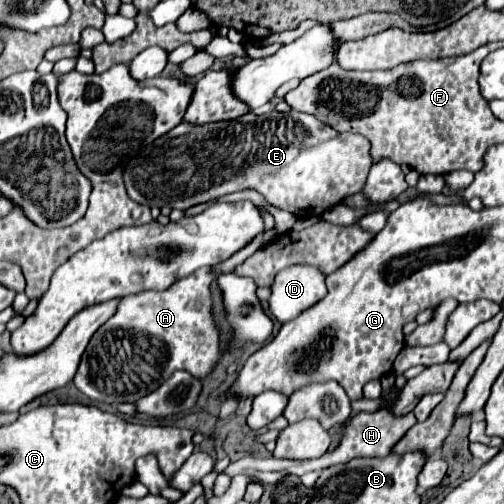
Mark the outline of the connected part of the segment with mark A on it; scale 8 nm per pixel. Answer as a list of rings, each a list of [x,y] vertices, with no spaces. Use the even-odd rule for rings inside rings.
[[[206,267],[174,281],[166,291],[142,291],[120,299],[114,319],[90,339],[74,377],[74,385],[92,401],[110,405],[136,403],[158,389],[174,371],[188,371],[194,379],[210,377],[222,359],[220,329],[212,317],[210,283],[216,273]]]

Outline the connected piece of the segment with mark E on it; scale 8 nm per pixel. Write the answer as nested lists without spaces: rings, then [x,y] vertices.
[[[274,111],[274,123],[270,119],[270,115],[254,115],[254,113],[246,113],[234,121],[220,121],[220,123],[206,123],[206,125],[194,125],[194,123],[180,123],[178,127],[174,127],[170,133],[158,137],[152,145],[144,147],[140,151],[138,157],[130,159],[124,167],[124,187],[126,187],[126,193],[130,195],[130,199],[134,199],[136,203],[142,203],[142,205],[150,205],[150,207],[162,207],[162,205],[168,205],[172,209],[188,209],[192,205],[198,205],[198,203],[208,203],[220,195],[226,195],[226,193],[234,193],[234,191],[244,191],[244,189],[252,189],[252,191],[258,191],[272,207],[276,209],[282,209],[282,211],[288,211],[296,217],[306,217],[306,215],[322,215],[326,209],[334,207],[336,203],[340,203],[344,197],[348,195],[354,195],[354,193],[360,193],[364,183],[366,183],[366,177],[368,177],[368,171],[370,171],[370,165],[372,165],[372,159],[370,159],[370,141],[366,141],[362,135],[354,135],[354,133],[338,133],[334,131],[332,127],[324,125],[322,121],[318,121],[314,115],[308,115],[308,113],[296,113],[296,111],[288,111],[286,117],[284,113],[278,113]]]

